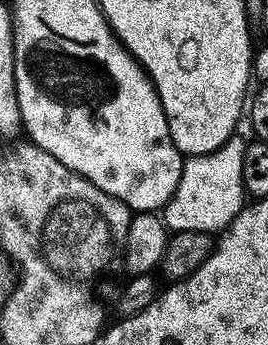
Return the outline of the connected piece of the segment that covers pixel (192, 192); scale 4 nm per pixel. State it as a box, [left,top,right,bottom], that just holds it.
[164,134,247,233]

